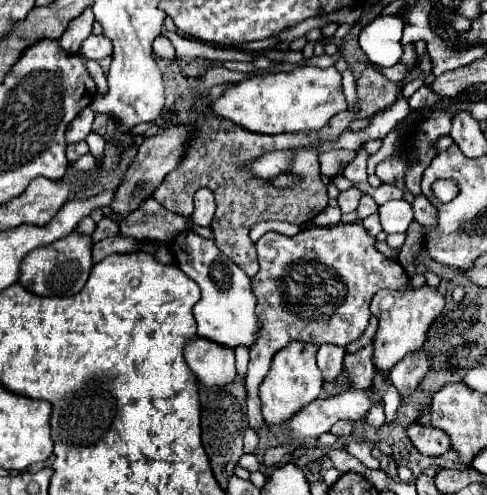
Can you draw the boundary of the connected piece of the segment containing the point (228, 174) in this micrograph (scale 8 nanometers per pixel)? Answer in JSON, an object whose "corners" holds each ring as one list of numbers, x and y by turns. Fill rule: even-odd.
{"corners":[[372,67,362,71,362,75,356,81,356,87,358,87,358,99,362,107,360,113,354,115,350,109,346,109,338,113,336,117,332,117,330,123,322,127,320,131,258,135,234,123,216,119,216,115,198,117,192,125,192,139,188,139,184,159,180,159,180,165,164,177,160,187,154,191,154,199,176,215,190,216,194,208,193,197,196,191,200,187,212,189,216,195,216,205,218,205,212,225,210,225,214,231,216,247,226,257,230,257,240,269,244,269,246,275,254,277,258,273,256,247,248,237,248,231,254,223,276,219,276,221,290,221,296,225,308,225,320,211,328,207,326,187,318,173,318,157,314,150,316,143,338,139,354,119,374,115,382,107,388,107,392,101,396,101,396,97,402,91,400,83,388,81,384,75,380,75],[273,151,297,151,292,167,290,167,290,173,300,179,296,185,288,189,280,189,280,187,274,187,272,181,268,179,258,179,248,169,248,163]]}

